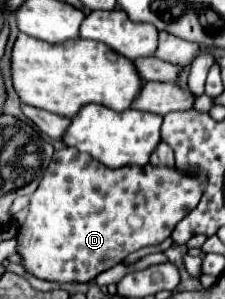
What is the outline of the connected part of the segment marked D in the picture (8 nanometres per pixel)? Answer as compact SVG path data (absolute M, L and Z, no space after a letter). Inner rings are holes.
M63 147L61 151L55 151L47 171L45 171L45 177L41 181L41 185L37 187L37 191L31 195L31 203L29 203L29 215L25 219L25 223L19 227L19 233L17 233L17 255L21 257L21 265L27 273L31 273L33 277L41 279L41 281L51 281L51 283L89 283L93 281L99 273L119 265L129 253L133 251L139 251L141 247L149 247L149 245L157 245L161 241L165 241L171 231L175 229L175 225L189 213L195 209L197 201L201 201L201 193L205 191L205 173L201 173L201 169L191 169L189 173L181 173L181 169L177 167L167 167L167 165L145 165L145 167L139 167L139 165L127 165L125 169L109 169L105 165L101 165L99 161L93 161L93 157L89 157L87 153L81 153L73 147Z

